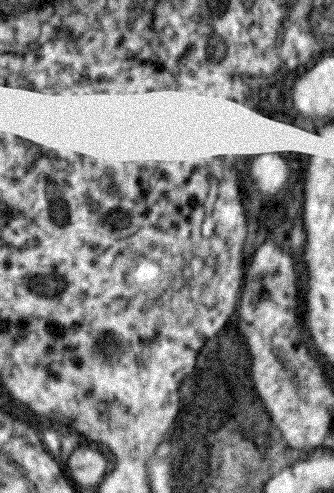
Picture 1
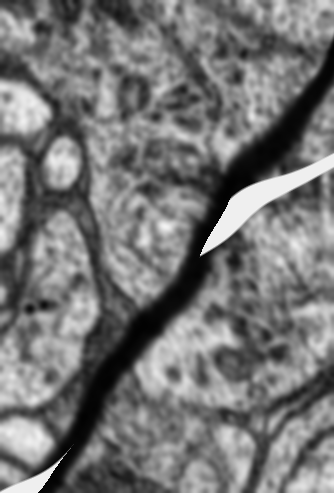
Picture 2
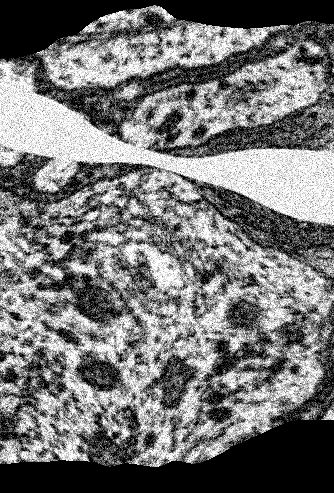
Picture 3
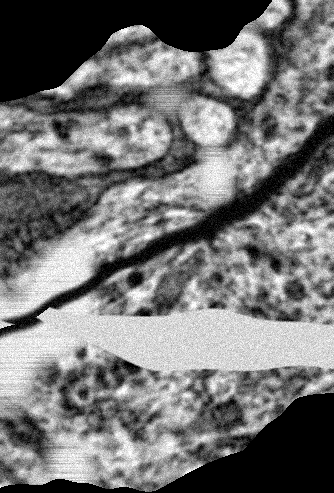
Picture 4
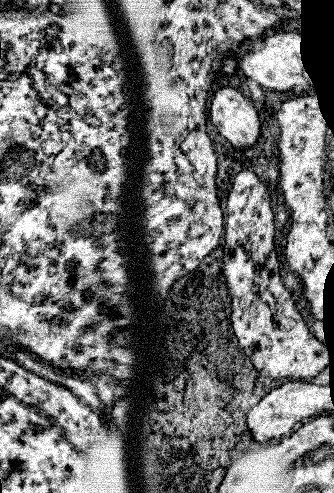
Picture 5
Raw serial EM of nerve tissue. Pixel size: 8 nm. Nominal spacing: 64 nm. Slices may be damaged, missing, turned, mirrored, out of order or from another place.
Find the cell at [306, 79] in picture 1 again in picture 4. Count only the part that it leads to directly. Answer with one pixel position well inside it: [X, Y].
[237, 60]

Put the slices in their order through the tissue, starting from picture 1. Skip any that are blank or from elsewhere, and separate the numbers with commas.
1, 3, 5, 2, 4

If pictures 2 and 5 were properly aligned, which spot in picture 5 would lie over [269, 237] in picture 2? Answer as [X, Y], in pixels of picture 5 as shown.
[55, 218]

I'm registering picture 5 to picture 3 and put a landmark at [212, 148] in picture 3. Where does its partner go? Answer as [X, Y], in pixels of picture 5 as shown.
[216, 271]

